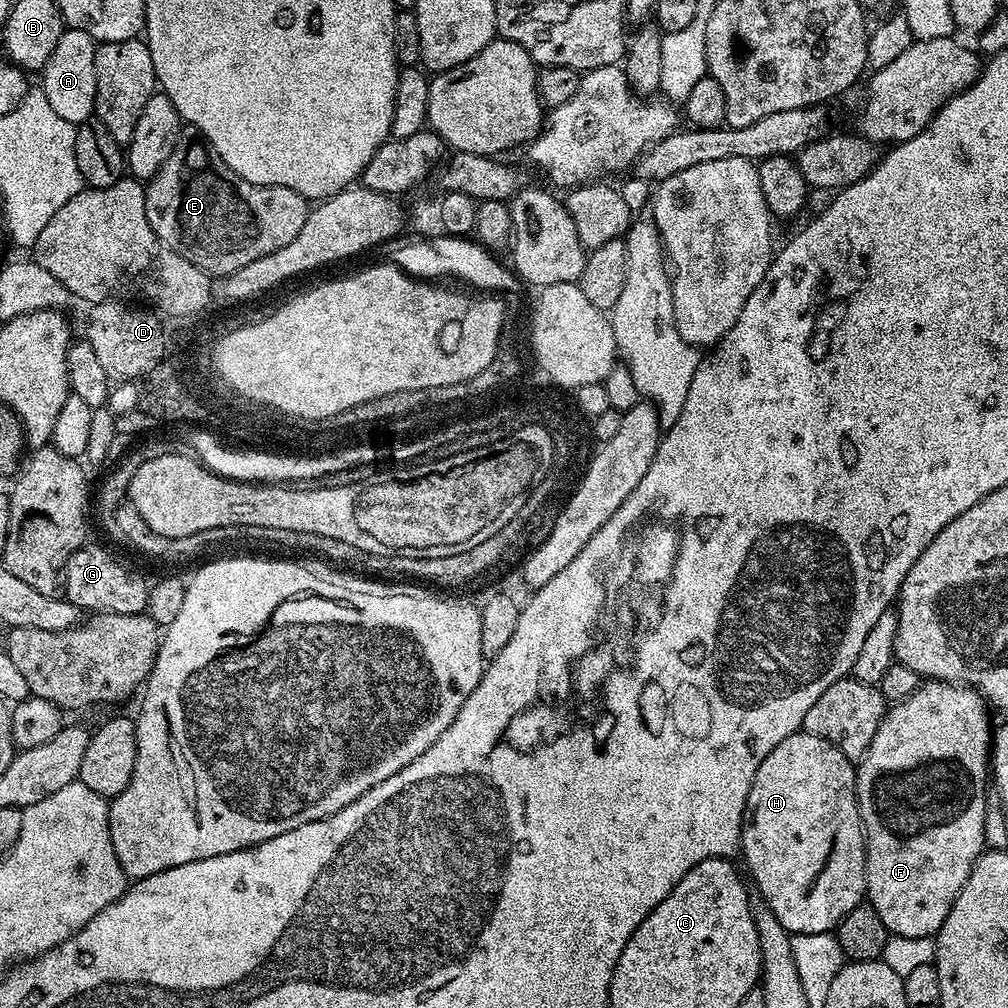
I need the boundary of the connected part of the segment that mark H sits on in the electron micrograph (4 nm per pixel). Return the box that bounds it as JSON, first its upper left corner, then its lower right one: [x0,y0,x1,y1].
[740,730,868,936]

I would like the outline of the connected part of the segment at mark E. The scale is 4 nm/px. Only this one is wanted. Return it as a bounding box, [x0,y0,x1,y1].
[146,139,310,277]

